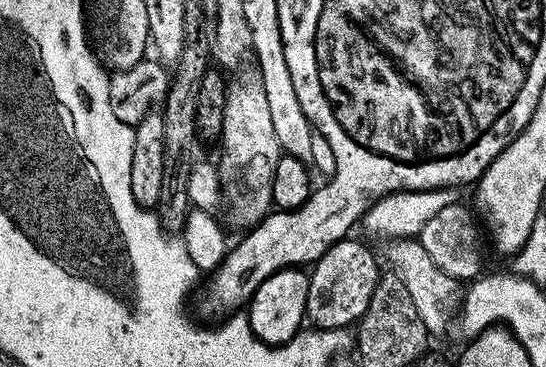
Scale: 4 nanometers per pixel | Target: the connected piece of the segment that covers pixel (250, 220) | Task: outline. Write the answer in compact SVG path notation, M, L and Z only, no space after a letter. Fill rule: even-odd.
M255 76L248 77L245 81L236 81L227 86L225 92L225 111L222 131L218 138L218 144L224 150L220 153L218 170L220 187L223 200L228 201L232 208L232 217L243 227L256 225L269 216L273 208L272 188L274 187L274 167L278 167L278 159L282 156L282 150L278 143L278 135L274 135L274 122L270 119L270 103L266 103L266 91L262 83Z

